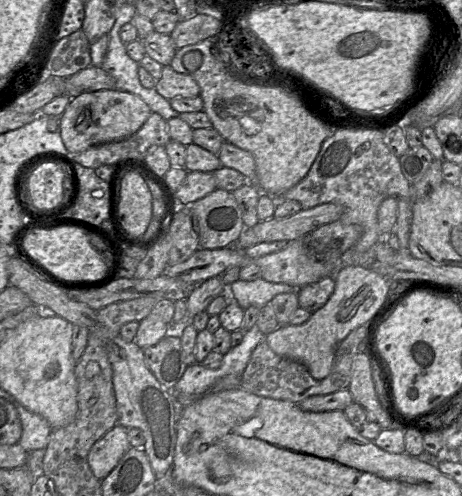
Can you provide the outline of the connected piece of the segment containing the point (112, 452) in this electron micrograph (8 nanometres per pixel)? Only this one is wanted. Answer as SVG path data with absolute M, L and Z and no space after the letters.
M116 424L91 447L87 461L94 476L103 480L131 447L128 429Z

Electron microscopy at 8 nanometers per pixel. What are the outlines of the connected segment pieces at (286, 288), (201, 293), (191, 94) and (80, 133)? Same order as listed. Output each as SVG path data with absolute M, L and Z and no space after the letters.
M259 278L253 281L237 280L231 284L231 292L244 310L250 306L259 309L270 303L281 293L297 292L297 289L288 284L272 283Z
M215 276L198 284L195 290L187 298L187 311L184 318L179 322L168 323L168 336L181 338L184 329L193 325L193 318L199 312L205 311L208 305L219 295L222 295L225 284L220 277Z
M170 65L164 66L162 76L155 90L167 100L173 98L194 98L200 95L197 82L189 75L177 73Z
M121 90L85 92L70 99L60 116L59 132L69 154L94 145L121 141L135 134L151 114L148 105L137 95Z

